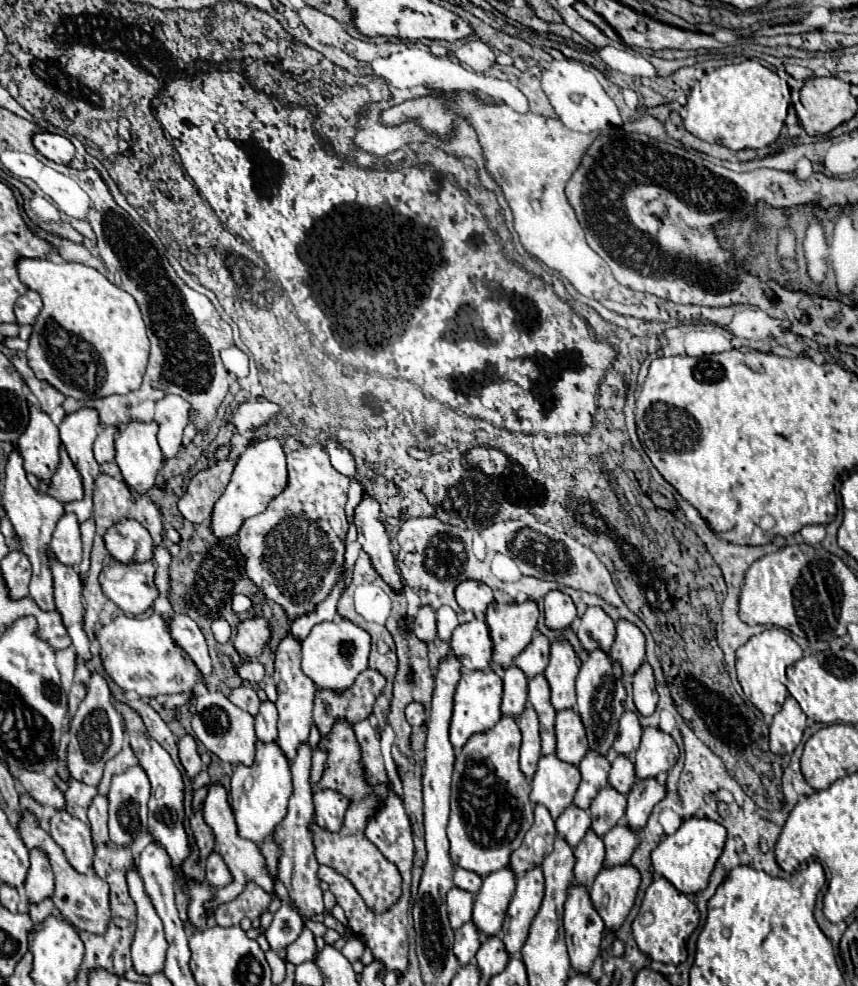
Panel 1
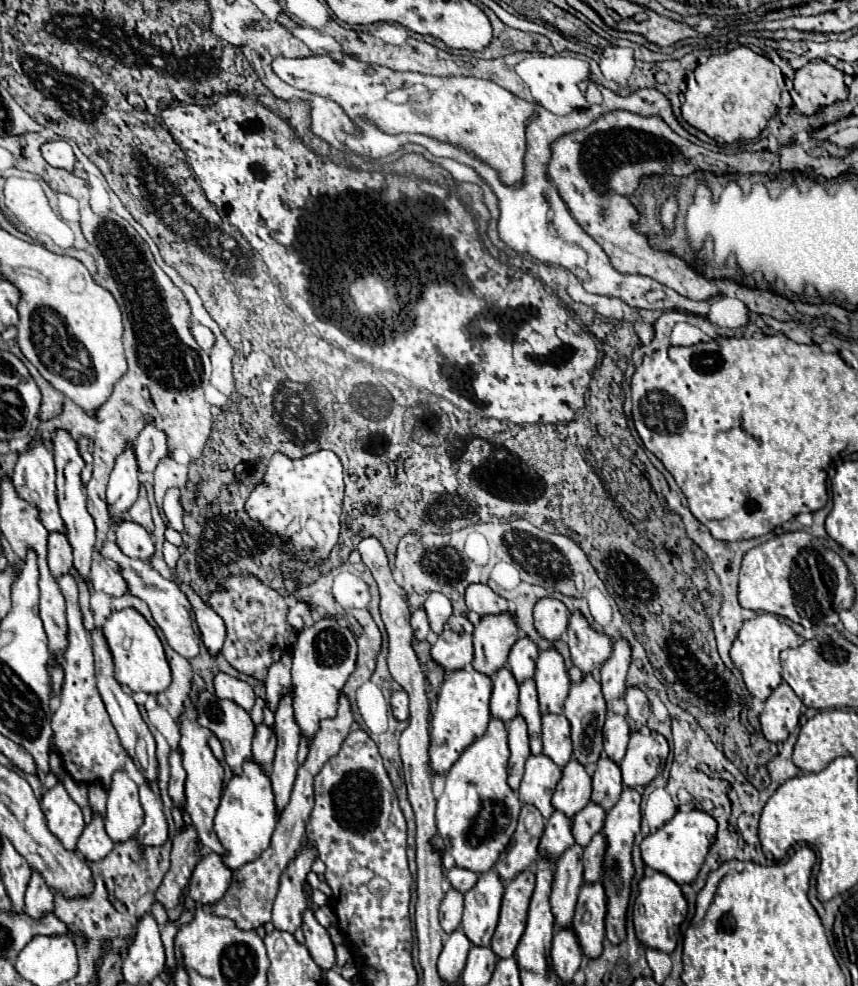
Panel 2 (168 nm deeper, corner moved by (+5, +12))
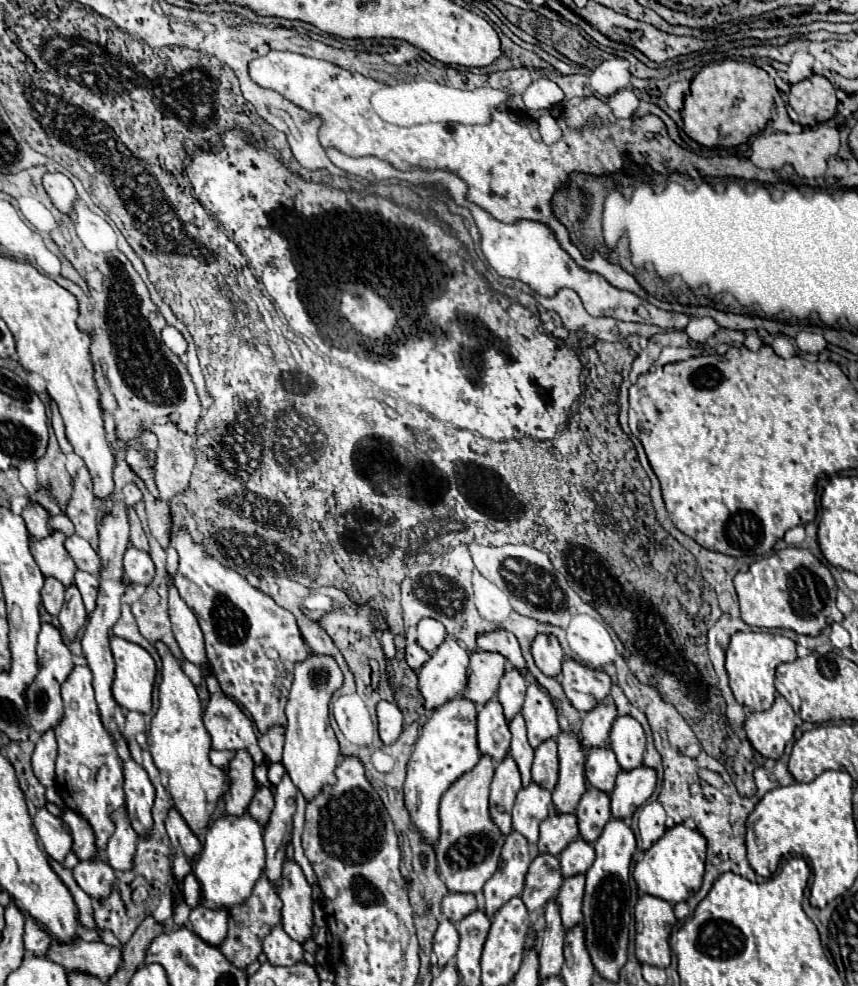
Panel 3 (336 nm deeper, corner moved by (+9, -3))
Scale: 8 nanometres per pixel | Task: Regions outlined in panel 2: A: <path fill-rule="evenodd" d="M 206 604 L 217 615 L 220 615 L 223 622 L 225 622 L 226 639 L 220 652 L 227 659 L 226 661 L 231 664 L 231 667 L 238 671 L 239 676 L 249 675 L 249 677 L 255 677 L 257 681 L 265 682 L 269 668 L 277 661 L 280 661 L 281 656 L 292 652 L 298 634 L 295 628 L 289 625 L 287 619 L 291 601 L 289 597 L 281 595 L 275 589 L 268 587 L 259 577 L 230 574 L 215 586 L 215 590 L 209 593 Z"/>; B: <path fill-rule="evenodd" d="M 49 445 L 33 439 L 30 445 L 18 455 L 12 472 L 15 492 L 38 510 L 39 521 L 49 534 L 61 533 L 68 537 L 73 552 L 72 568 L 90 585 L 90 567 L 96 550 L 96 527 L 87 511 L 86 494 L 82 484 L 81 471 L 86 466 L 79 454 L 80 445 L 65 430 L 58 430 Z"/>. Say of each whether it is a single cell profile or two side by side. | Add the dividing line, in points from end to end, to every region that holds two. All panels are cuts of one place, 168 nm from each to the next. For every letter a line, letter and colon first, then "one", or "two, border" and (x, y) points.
A: one
B: two, border (50, 446), (55, 467), (56, 500), (59, 515), (66, 527), (66, 534)

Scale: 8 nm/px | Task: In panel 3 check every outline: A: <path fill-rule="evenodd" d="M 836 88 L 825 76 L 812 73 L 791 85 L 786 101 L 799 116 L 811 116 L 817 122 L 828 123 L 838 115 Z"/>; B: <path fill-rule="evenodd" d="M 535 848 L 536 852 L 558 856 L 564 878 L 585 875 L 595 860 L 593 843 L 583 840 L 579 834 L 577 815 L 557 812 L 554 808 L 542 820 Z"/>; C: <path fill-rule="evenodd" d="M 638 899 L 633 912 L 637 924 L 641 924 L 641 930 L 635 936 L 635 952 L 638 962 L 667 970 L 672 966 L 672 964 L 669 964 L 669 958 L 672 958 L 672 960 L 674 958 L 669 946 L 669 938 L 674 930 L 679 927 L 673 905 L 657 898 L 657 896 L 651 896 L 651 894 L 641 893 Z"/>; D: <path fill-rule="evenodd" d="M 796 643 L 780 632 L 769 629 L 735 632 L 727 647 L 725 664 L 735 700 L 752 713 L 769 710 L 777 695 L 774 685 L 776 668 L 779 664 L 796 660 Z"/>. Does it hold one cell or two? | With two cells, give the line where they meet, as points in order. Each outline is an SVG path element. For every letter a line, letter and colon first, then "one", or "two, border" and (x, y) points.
A: one
B: two, border (579, 834), (558, 854), (558, 857)
C: one
D: one

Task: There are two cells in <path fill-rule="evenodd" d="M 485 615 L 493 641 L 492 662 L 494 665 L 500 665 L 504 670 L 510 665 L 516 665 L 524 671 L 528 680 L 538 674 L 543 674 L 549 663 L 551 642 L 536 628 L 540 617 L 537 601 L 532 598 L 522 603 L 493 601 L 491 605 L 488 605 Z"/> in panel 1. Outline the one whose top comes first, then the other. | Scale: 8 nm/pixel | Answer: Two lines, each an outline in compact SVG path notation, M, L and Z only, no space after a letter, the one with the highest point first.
M532 598L522 603L493 601L485 615L493 641L492 662L505 670L530 643L540 617L539 606Z
M536 628L530 643L517 655L513 665L522 669L528 680L543 674L549 663L550 646L550 640Z

